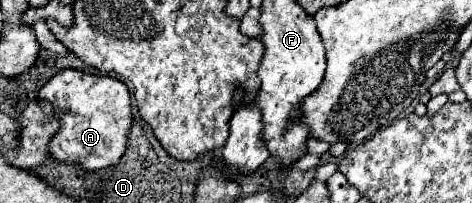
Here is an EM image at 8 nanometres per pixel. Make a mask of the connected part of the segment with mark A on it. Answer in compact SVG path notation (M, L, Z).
M64 68L42 86L40 98L52 104L54 116L60 122L58 132L48 142L48 150L54 158L68 160L90 172L114 166L114 162L120 160L132 126L130 92L122 80Z

